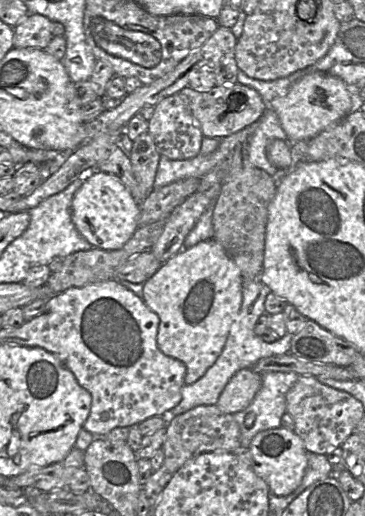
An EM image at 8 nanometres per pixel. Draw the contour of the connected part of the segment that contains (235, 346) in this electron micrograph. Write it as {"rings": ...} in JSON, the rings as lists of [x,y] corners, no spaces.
{"rings":[[[260,278],[243,281],[241,308],[231,325],[221,354],[199,380],[193,384],[186,384],[182,388],[181,402],[163,415],[166,420],[171,420],[173,417],[197,406],[216,405],[225,386],[236,372],[241,369],[252,368],[257,361],[263,358],[290,353],[293,335],[287,333],[276,341],[267,343],[255,333],[256,322],[265,313],[264,302],[270,292],[270,289],[261,282]]]}

